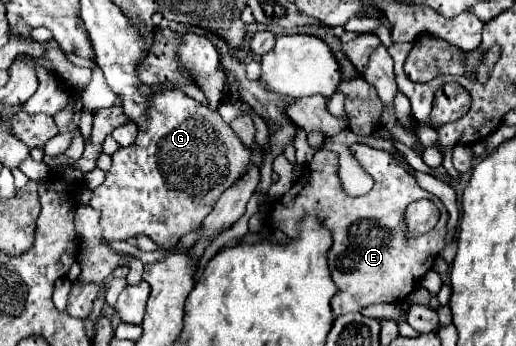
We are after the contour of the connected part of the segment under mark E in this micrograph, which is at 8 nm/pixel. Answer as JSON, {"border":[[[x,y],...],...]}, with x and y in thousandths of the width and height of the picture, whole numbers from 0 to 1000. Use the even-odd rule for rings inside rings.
{"border":[[[686,413],[678,425],[682,448],[690,454],[690,465],[702,477],[702,488],[721,506],[725,517],[725,546],[705,564],[705,569],[678,569],[659,529],[655,512],[655,454],[643,436],[612,436],[612,448],[601,460],[601,471],[593,477],[593,494],[585,506],[585,517],[578,529],[570,529],[550,569],[531,587],[527,598],[527,621],[519,650],[543,662],[547,673],[554,673],[558,685],[570,685],[578,673],[578,639],[589,621],[616,621],[624,633],[624,645],[643,668],[647,685],[647,708],[636,725],[636,766],[640,766],[640,789],[647,818],[659,829],[659,847],[643,864],[643,899],[647,910],[663,910],[663,905],[678,905],[678,899],[698,899],[713,882],[729,882],[729,876],[779,876],[802,835],[802,824],[814,818],[814,806],[837,777],[841,749],[853,737],[853,725],[860,720],[860,691],[864,691],[864,639],[868,639],[868,610],[857,592],[857,581],[849,569],[841,569],[837,558],[822,552],[795,500],[787,500],[779,483],[771,483],[752,436],[736,436],[725,431],[717,419],[705,413]],[[810,575],[833,575],[849,592],[853,604],[853,639],[845,645],[841,668],[829,668],[814,685],[798,685],[787,691],[787,639],[783,639],[783,616],[787,598],[798,581]]]}

